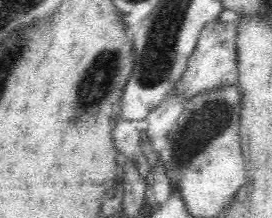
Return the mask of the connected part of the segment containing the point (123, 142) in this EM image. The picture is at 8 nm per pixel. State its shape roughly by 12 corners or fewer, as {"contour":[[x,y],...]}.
{"contour":[[118,120],[111,129],[114,149],[142,177],[150,166],[142,154],[137,121]]}

